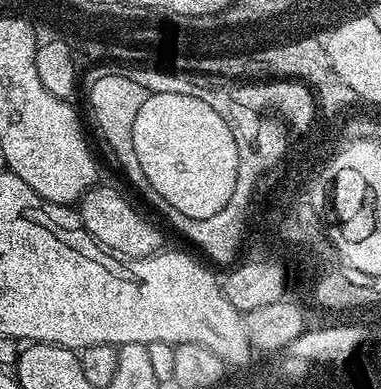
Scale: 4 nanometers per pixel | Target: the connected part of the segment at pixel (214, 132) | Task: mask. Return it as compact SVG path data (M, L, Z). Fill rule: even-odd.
M150 93L140 103L131 137L133 150L137 150L137 162L141 162L145 178L149 178L149 186L153 186L153 190L157 190L169 206L181 210L181 214L189 218L200 220L213 218L227 205L237 183L237 142L226 124L226 118L209 106L206 99L187 94Z

